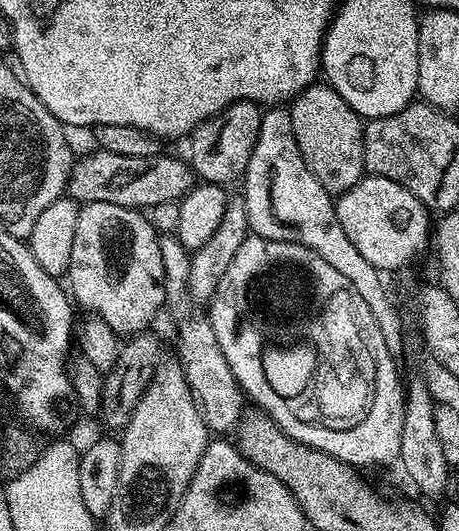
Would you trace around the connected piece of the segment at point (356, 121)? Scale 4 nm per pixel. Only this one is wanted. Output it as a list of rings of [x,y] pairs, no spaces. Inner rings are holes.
[[[328,84],[308,86],[302,94],[298,94],[296,98],[292,99],[289,115],[295,132],[295,140],[299,144],[299,152],[303,156],[307,168],[311,168],[315,180],[319,180],[319,184],[323,184],[327,193],[340,196],[352,188],[355,183],[361,181],[366,173],[363,120],[350,108],[347,100],[343,100],[343,96],[339,96],[339,92],[335,92],[333,87]]]

